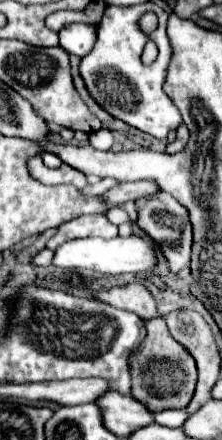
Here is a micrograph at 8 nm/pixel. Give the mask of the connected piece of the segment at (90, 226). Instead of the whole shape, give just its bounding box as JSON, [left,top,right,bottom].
[47,216,118,250]

